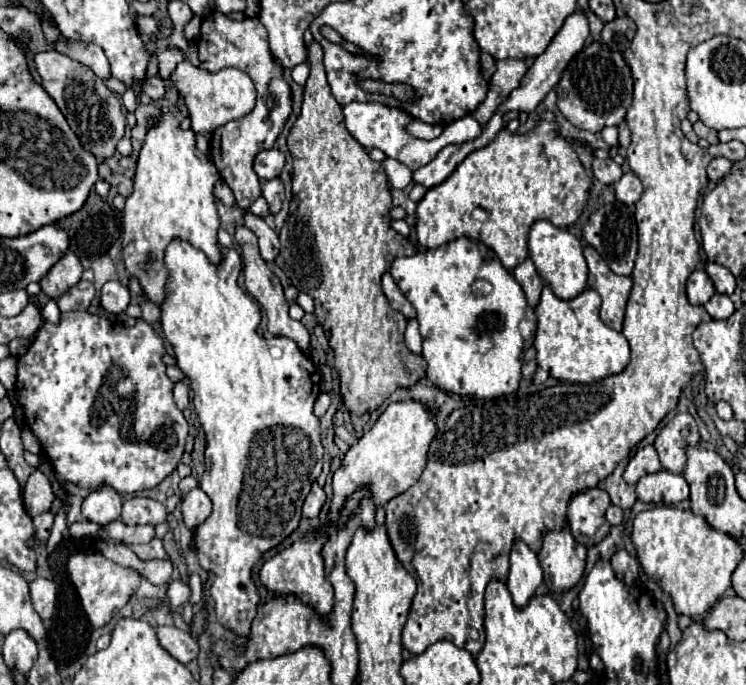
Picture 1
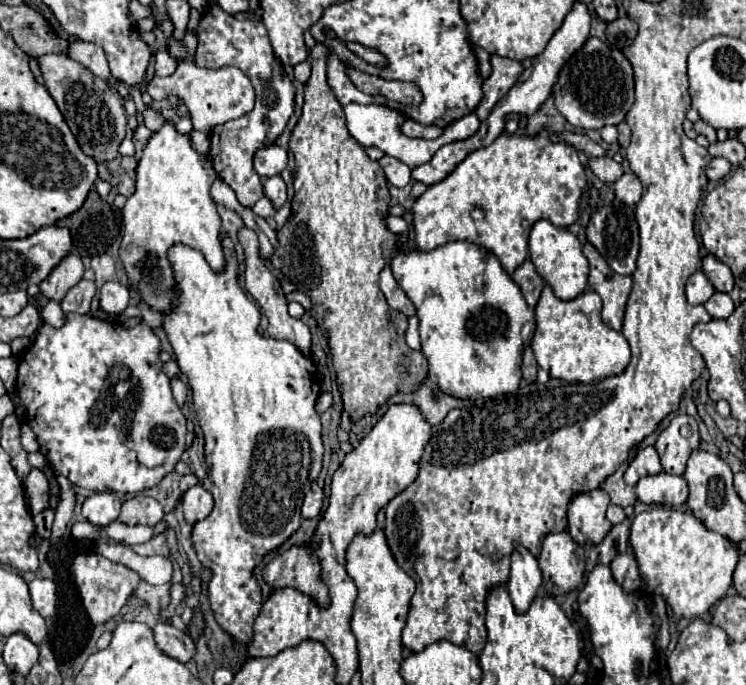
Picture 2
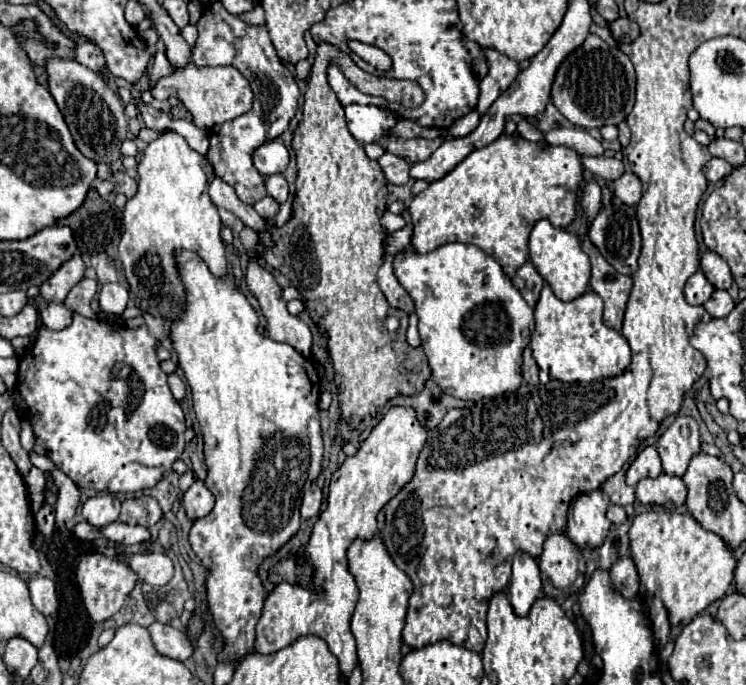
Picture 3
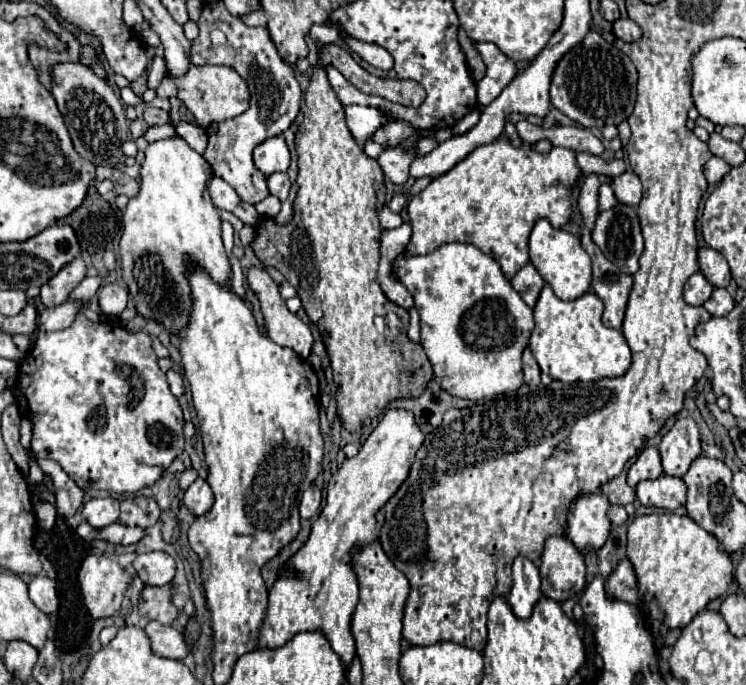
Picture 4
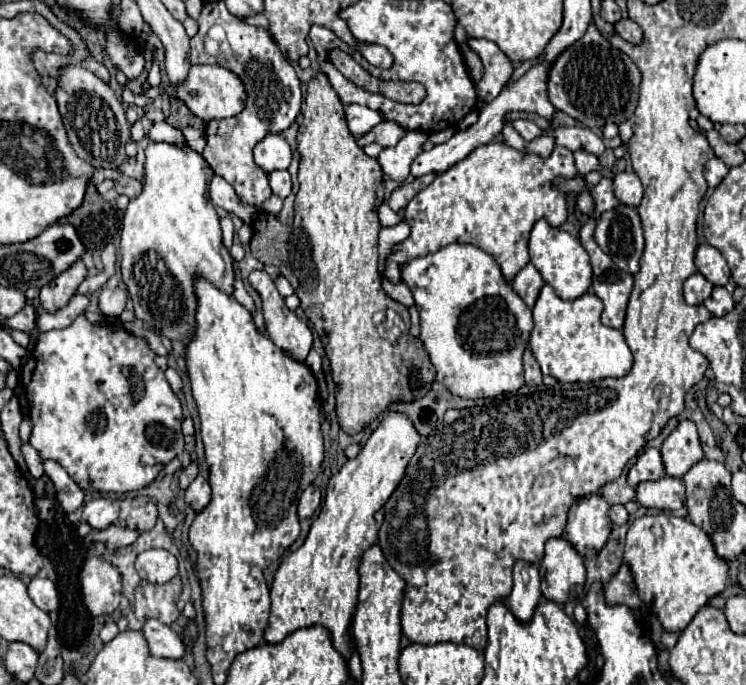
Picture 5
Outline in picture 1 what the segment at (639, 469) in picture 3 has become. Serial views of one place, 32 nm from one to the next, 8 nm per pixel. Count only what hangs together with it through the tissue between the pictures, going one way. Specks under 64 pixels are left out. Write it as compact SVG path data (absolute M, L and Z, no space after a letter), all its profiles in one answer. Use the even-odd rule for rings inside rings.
M644 446L644 448L638 448L634 452L634 456L630 458L630 462L624 470L624 480L628 484L636 484L638 478L642 478L644 474L652 474L658 470L662 470L662 466L660 466L654 446Z

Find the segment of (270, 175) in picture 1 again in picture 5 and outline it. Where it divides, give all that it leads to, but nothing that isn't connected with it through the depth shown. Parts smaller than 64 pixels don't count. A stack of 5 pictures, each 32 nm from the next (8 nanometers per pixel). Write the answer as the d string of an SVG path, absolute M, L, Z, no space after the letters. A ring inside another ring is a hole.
M282 134L266 136L254 148L254 162L266 174L270 174L274 170L286 170L290 166L290 160L292 160L292 152L290 152L290 146Z

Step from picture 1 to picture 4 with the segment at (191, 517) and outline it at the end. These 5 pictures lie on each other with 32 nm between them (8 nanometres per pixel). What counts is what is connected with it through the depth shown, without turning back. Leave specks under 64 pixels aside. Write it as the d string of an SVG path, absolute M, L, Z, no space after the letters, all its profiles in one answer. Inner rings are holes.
M198 478L186 492L184 492L184 506L192 516L204 516L208 508L212 508L212 490L206 484L206 480Z

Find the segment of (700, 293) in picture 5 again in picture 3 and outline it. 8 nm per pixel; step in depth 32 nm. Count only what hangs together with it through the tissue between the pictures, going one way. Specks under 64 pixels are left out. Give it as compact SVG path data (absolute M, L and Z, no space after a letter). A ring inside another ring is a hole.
M696 272L688 278L686 282L686 288L684 288L684 294L686 294L686 302L692 304L692 306L698 306L698 304L704 304L714 292L714 286L706 280L704 272Z

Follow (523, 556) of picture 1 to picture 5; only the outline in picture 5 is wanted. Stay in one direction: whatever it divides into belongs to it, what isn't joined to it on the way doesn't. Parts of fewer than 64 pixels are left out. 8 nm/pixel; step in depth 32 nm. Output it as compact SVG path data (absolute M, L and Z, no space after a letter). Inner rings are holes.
M516 560L516 564L514 564L514 586L512 586L510 596L506 598L510 612L522 622L530 620L540 596L542 596L542 592L540 592L538 568L530 562Z

